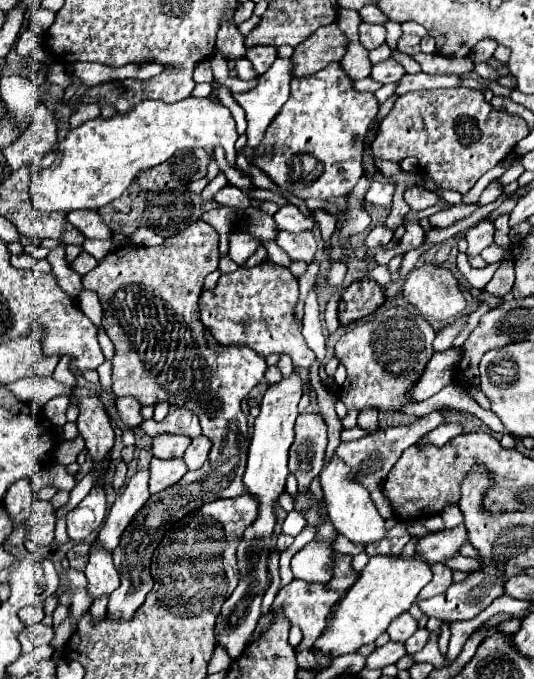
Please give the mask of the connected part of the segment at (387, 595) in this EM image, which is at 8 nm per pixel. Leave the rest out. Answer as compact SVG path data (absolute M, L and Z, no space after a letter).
M374 556L364 568L364 574L356 580L356 584L348 590L344 600L338 604L330 624L316 638L314 648L330 658L358 652L360 646L372 644L380 634L386 632L390 622L408 612L414 604L418 592L432 580L430 566L424 560L412 556L404 560L402 556Z

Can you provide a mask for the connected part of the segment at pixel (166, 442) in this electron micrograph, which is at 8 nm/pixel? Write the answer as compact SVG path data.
M160 434L154 438L152 452L156 458L170 460L170 458L182 458L186 448L190 446L192 438L188 436L178 436L178 434Z

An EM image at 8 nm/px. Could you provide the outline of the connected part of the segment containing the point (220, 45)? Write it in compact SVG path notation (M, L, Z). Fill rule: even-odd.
M224 16L218 28L218 36L216 36L216 48L230 60L234 62L236 58L244 56L244 42L242 42L242 34L238 32L236 24L234 24L234 16Z

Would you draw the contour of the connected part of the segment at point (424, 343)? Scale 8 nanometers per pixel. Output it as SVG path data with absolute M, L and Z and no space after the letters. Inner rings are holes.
M390 306L376 312L370 320L348 328L336 342L336 358L344 362L348 372L340 400L348 408L356 406L360 410L364 406L376 406L384 412L396 412L408 402L408 388L416 384L424 364L432 358L434 336L430 322L410 306Z

